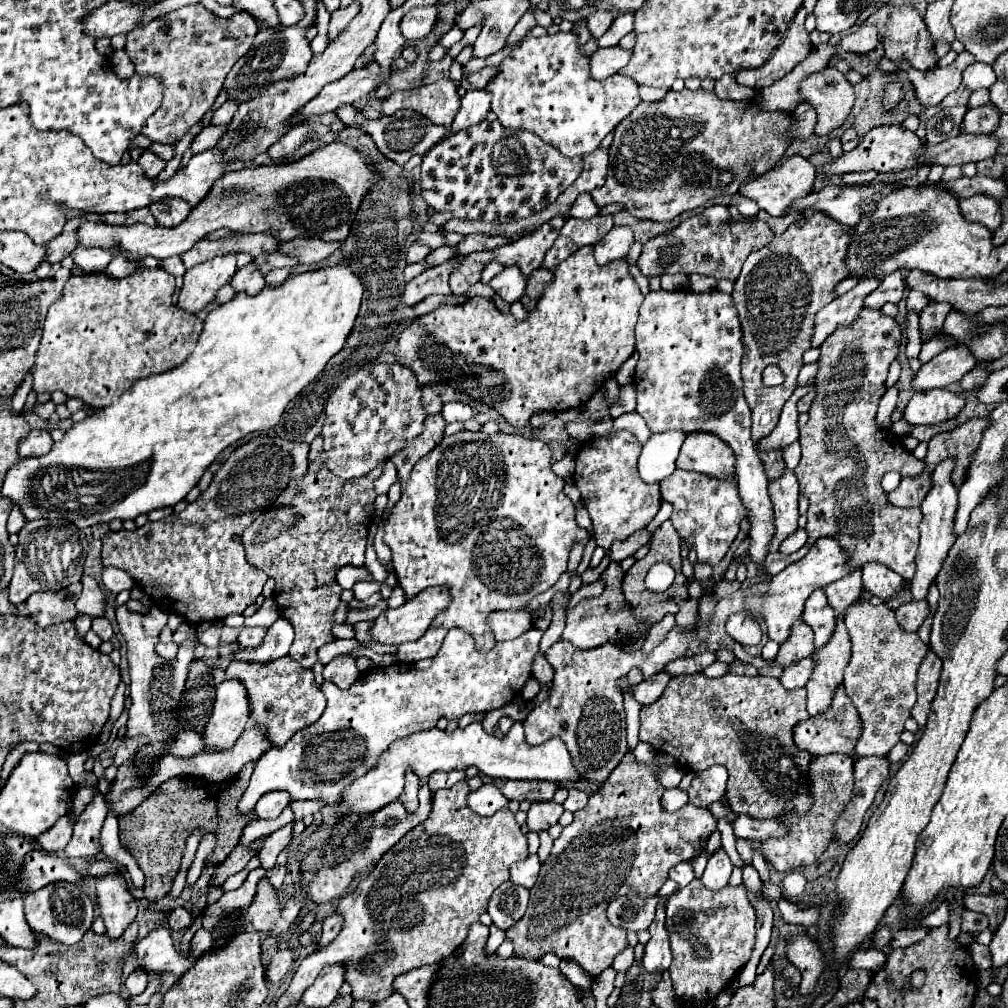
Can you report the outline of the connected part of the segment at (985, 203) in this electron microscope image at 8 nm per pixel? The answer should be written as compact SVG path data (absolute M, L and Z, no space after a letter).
M976 195L976 197L970 197L970 199L960 199L958 205L960 205L960 211L962 211L966 221L984 223L990 231L998 229L1000 223L1002 223L1000 205L992 197Z

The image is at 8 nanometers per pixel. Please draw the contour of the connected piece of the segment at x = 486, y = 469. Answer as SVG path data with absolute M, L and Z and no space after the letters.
M462 431L444 437L432 453L414 465L410 477L402 481L402 497L388 517L382 541L392 549L394 573L408 599L426 587L442 585L450 591L450 605L434 617L420 639L398 647L398 661L418 663L420 659L434 657L452 627L468 633L476 641L476 649L492 649L496 639L488 627L488 615L494 611L524 609L566 571L574 541L582 545L590 541L588 531L580 529L574 521L574 503L564 495L564 479L554 475L550 459L550 447L538 439L524 439L510 433L484 435Z

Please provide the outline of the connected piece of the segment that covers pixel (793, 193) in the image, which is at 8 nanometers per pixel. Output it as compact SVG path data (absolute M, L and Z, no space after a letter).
M794 155L794 157L784 159L784 163L772 167L768 173L758 175L752 181L744 183L740 189L740 195L754 199L760 205L760 209L768 211L772 217L782 217L784 209L788 209L788 205L792 205L792 201L802 199L812 191L814 179L816 179L816 167L808 159Z

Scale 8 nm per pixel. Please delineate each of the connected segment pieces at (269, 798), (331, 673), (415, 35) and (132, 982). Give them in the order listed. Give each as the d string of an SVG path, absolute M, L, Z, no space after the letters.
M276 791L276 793L266 793L264 797L260 797L260 801L256 803L256 815L260 819L276 819L282 809L290 803L292 799L288 797L288 793L284 791Z
M338 655L332 663L328 663L324 667L324 679L332 681L336 687L340 689L350 689L352 681L356 681L356 677L360 677L360 671L356 667L356 659L348 657L348 655Z
M436 5L414 9L414 11L406 13L406 17L404 17L402 23L400 23L402 35L404 35L408 41L424 39L424 37L432 31L432 27L436 25L438 19L440 19L440 13L438 13L438 7L436 7Z
M140 969L132 971L126 979L126 989L128 989L128 995L126 997L134 997L134 995L140 995L148 985L148 975Z

